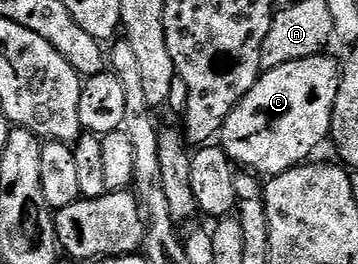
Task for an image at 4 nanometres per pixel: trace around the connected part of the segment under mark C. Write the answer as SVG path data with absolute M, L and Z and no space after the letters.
M321 53L264 71L254 89L250 89L250 93L246 93L246 97L242 97L242 101L232 110L230 117L226 117L218 136L219 146L223 147L233 163L260 177L281 175L311 160L316 147L322 146L324 139L326 143L332 134L332 114L339 93L341 68L341 64L336 64L328 53Z

